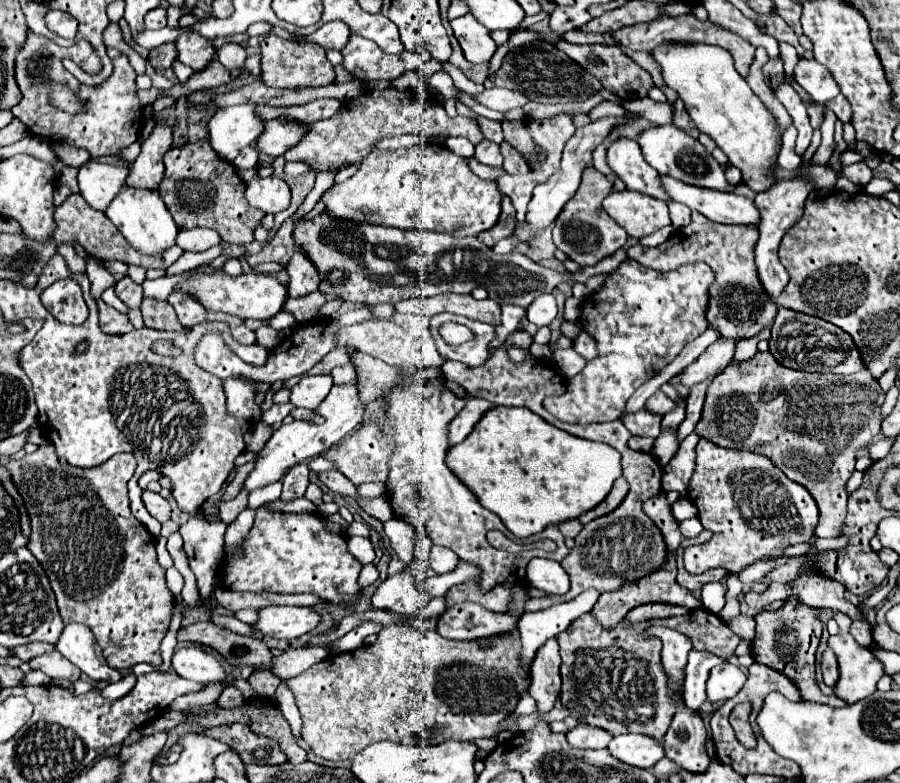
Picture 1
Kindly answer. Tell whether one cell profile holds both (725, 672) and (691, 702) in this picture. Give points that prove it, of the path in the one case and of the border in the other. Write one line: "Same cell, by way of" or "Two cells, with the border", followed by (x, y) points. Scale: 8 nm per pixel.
Two cells, with the border (707, 700), (705, 688), (706, 681), (708, 680), (710, 671), (714, 667), (716, 667), (716, 665), (720, 665), (720, 663), (723, 663), (724, 661)

